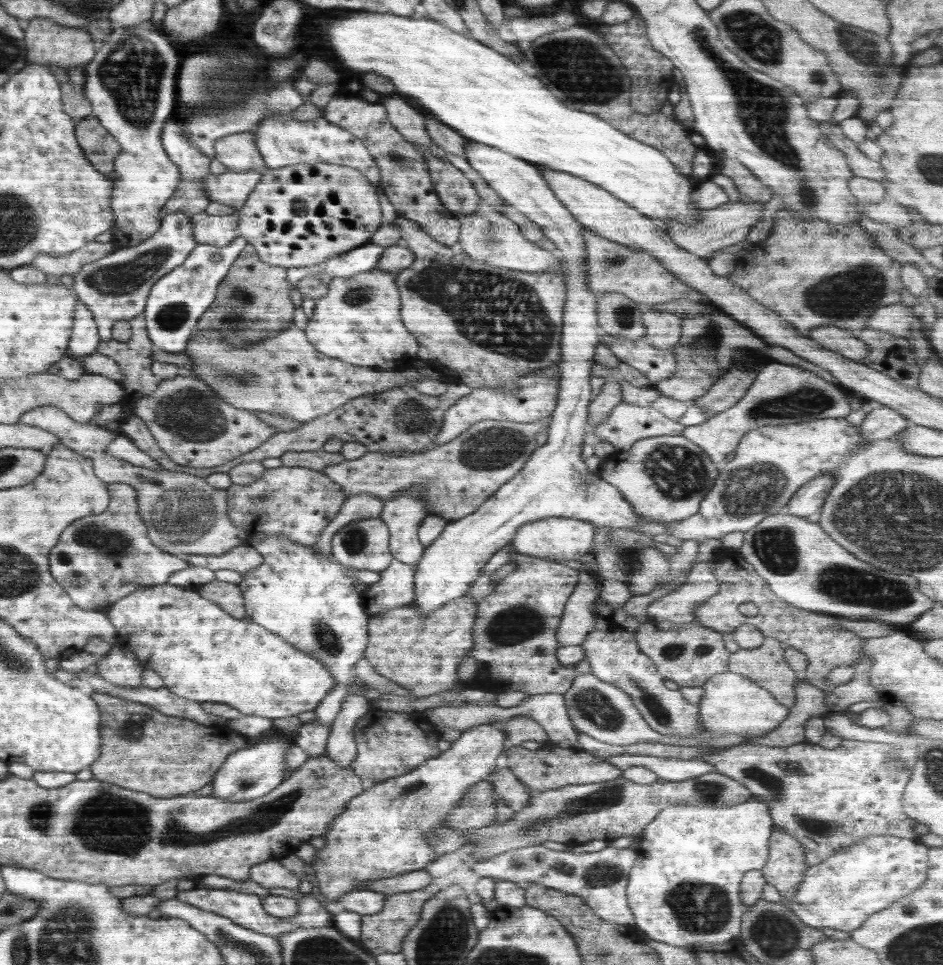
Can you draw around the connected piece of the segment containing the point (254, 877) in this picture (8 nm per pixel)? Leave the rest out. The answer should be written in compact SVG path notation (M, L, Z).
M280 859L254 864L250 870L249 879L266 890L281 888L296 891L301 885L301 879L286 869Z

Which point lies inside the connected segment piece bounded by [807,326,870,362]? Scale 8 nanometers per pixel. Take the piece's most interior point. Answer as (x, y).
(838, 340)

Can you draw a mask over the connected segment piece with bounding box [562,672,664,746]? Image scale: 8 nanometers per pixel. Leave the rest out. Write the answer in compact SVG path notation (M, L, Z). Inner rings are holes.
M592 672L578 673L572 681L572 686L562 696L574 727L595 740L617 746L638 743L664 744L664 735L650 728L641 712L634 706L632 698L618 686L596 678Z

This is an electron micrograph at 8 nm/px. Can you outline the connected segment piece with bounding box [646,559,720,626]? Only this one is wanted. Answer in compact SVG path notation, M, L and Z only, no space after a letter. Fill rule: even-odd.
M712 559L696 563L680 590L650 603L646 612L650 618L670 620L670 624L695 624L694 612L714 594L718 594L720 581L714 577Z

